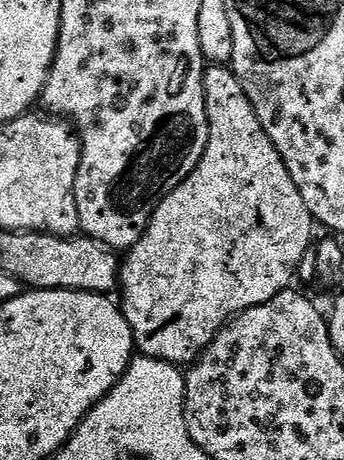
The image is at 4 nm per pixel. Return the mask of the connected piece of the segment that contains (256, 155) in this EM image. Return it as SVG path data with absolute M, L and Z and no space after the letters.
M212 65L205 70L204 100L208 114L208 144L202 153L202 161L198 161L194 173L190 173L190 177L186 177L182 181L182 185L178 185L166 198L160 200L156 211L152 214L152 220L144 231L144 236L135 245L128 248L123 256L118 284L118 295L124 298L122 310L132 330L135 350L141 356L149 359L161 359L177 365L195 363L228 320L235 319L246 309L254 309L258 305L270 301L278 293L289 290L297 278L302 257L314 243L314 238L312 239L314 220L310 209L306 209L306 201L302 201L302 193L298 193L298 185L294 185L278 149L274 149L270 137L266 137L266 129L262 129L262 125L254 113L254 105L250 105L250 97L246 97L246 93L242 89L238 77L232 72L231 66Z

